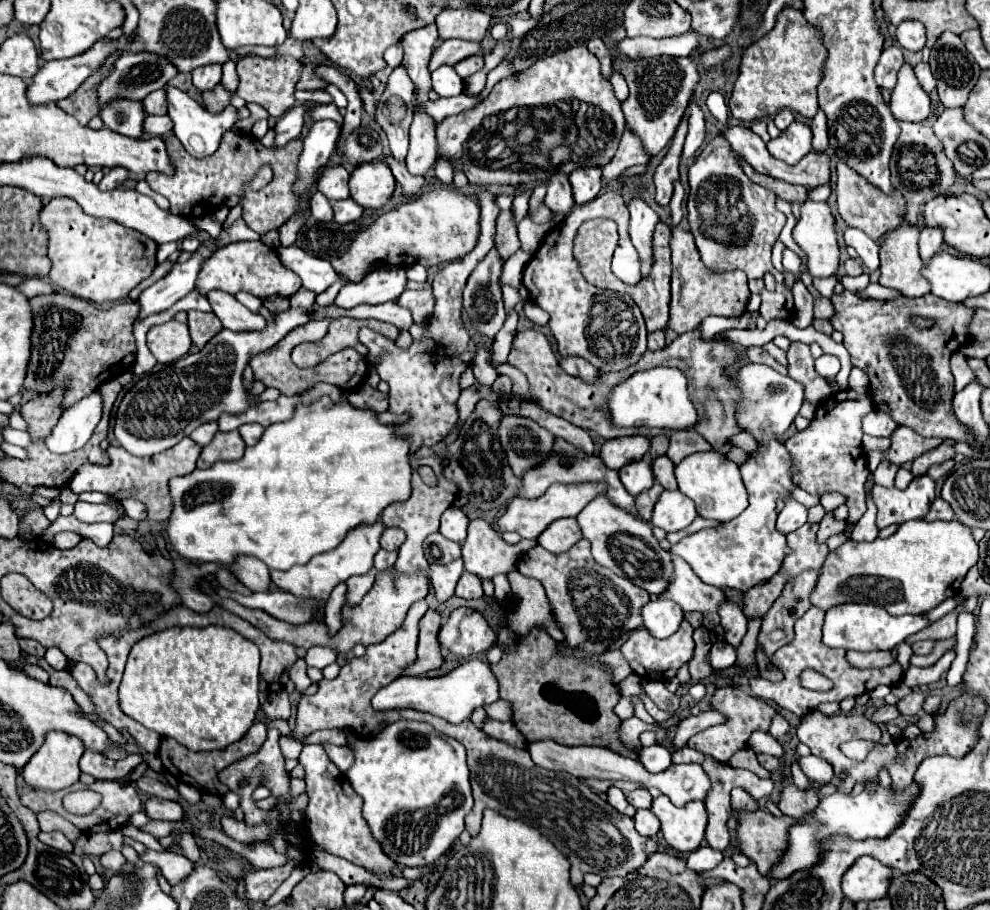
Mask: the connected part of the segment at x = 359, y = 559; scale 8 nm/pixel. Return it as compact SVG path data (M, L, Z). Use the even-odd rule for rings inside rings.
M378 522L376 526L360 526L356 530L352 530L346 540L330 550L324 552L320 556L314 556L308 564L304 566L294 566L288 572L280 572L280 570L270 570L270 580L284 592L294 594L300 600L308 600L308 602L326 602L330 598L330 592L340 584L346 582L350 576L360 576L360 574L368 574L372 568L372 560L374 554L378 552L378 538L384 532L384 524Z

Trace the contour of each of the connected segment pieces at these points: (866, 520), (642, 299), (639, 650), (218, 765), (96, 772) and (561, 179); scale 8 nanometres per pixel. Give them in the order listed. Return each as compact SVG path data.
M868 494L866 504L868 504L868 510L866 510L864 516L856 522L856 526L854 526L852 534L850 534L850 536L852 536L854 540L858 540L858 542L870 542L870 540L876 540L876 538L878 538L878 528L876 528L876 524L874 524L874 520L876 520L876 508L874 508L874 504L872 504L870 494Z
M666 224L656 226L654 234L654 268L650 278L638 282L628 290L634 302L642 310L648 332L668 328L668 304L670 304L670 234L672 230Z
M688 620L682 622L680 630L676 634L672 634L670 638L666 640L660 640L660 638L654 638L646 628L640 628L640 630L634 630L630 634L630 638L622 644L620 652L626 656L628 664L632 666L632 670L644 678L644 680L660 680L660 682L666 682L670 678L676 676L676 672L680 670L680 666L684 666L692 654L694 654L694 640L692 640L692 632L694 628L688 624Z
M256 722L256 724L250 728L250 732L248 732L240 742L228 746L228 750L220 750L220 752L214 750L214 752L210 752L210 754L192 754L192 750L184 750L184 746L180 746L176 740L172 740L172 738L162 738L162 740L160 740L160 748L158 748L158 756L160 756L160 760L162 760L164 770L168 770L168 772L170 772L174 778L178 778L180 782L184 782L184 784L188 784L188 786L194 786L196 790L200 790L200 792L204 792L204 794L224 796L224 794L228 792L228 786L218 780L218 772L224 770L224 768L228 768L230 764L234 764L234 762L238 762L238 760L244 760L244 758L250 756L250 754L256 754L256 752L262 748L264 740L266 740L266 726L264 726L262 722Z
M86 750L80 760L80 768L96 780L124 780L142 762L144 758L140 754L128 754L124 760L116 762L96 750Z
M556 172L552 178L548 178L546 182L548 186L548 194L544 198L546 206L554 212L562 212L568 214L568 210L572 210L574 206L574 198L572 198L572 186L568 182L568 176L564 172Z

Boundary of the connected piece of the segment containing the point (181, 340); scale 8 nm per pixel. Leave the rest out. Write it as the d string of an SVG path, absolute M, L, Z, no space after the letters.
M176 320L152 326L148 330L148 348L154 354L154 358L162 364L172 364L180 360L192 348L188 326Z

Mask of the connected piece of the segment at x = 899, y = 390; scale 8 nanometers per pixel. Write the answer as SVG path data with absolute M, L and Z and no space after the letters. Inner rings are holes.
M848 290L832 294L830 302L834 306L830 322L834 330L844 334L844 346L852 356L852 366L868 374L868 392L876 406L886 408L900 426L908 426L922 436L952 438L956 442L968 440L968 434L964 434L964 428L960 428L952 412L954 390L950 356L970 342L968 324L974 316L974 308L962 302L944 302L932 294L922 298L898 296L894 300L860 300ZM912 316L934 318L936 326L920 330L912 326Z

